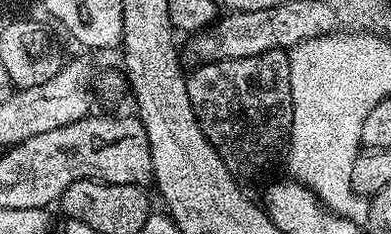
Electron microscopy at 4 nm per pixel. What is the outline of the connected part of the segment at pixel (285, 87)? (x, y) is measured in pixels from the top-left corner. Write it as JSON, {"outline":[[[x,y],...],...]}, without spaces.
{"outline":[[[269,50],[247,58],[207,62],[195,70],[186,80],[188,100],[192,100],[198,127],[208,136],[220,160],[242,180],[272,165],[278,153],[287,149],[296,126],[289,53]]]}

